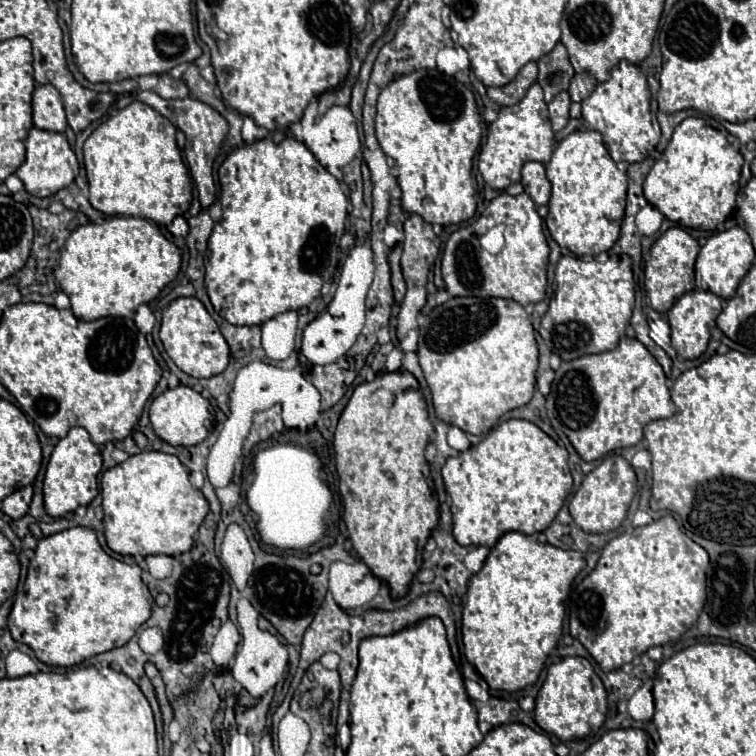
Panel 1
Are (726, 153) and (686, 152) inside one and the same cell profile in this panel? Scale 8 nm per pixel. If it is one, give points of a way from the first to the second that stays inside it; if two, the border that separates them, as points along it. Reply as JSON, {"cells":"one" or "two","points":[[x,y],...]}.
{"cells":"one","points":[[708,148]]}

